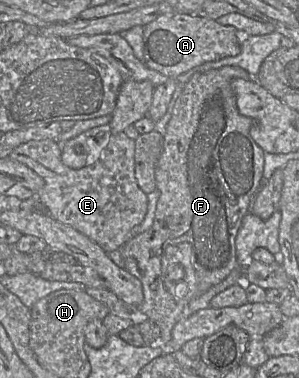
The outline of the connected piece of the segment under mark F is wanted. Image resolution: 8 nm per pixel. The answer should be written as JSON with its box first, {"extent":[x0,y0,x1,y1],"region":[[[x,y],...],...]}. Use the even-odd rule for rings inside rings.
{"extent":[119,66,264,346],"region":[[[225,66],[195,74],[184,86],[176,100],[172,115],[163,135],[163,148],[155,169],[156,189],[160,196],[156,205],[152,227],[128,240],[119,250],[124,268],[138,278],[143,287],[144,300],[137,309],[134,326],[143,336],[145,344],[169,346],[174,326],[183,318],[183,302],[175,298],[171,290],[176,287],[175,279],[180,275],[162,273],[162,255],[168,245],[189,243],[191,262],[197,278],[197,296],[224,280],[238,266],[236,236],[249,205],[263,186],[264,150],[250,135],[254,120],[240,114],[236,97],[231,87],[234,79],[251,78],[244,69]]]}

